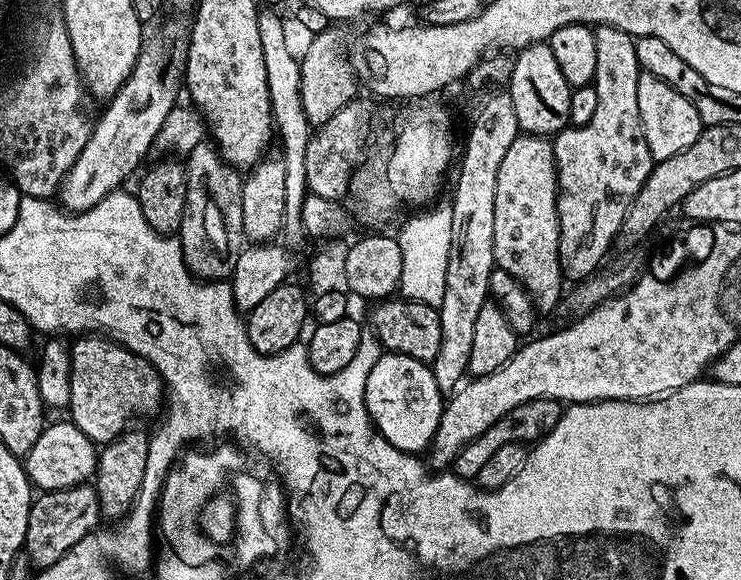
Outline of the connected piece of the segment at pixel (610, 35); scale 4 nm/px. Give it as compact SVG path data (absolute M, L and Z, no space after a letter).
M599 25L594 34L598 46L598 66L594 81L598 107L594 109L594 118L579 126L566 127L551 137L558 185L556 209L560 223L560 269L568 282L587 280L603 265L600 263L603 262L608 247L618 240L628 207L634 202L638 190L642 190L654 163L650 146L646 146L646 138L642 134L638 114L638 78L642 69L636 53L636 40L629 32L604 25Z

